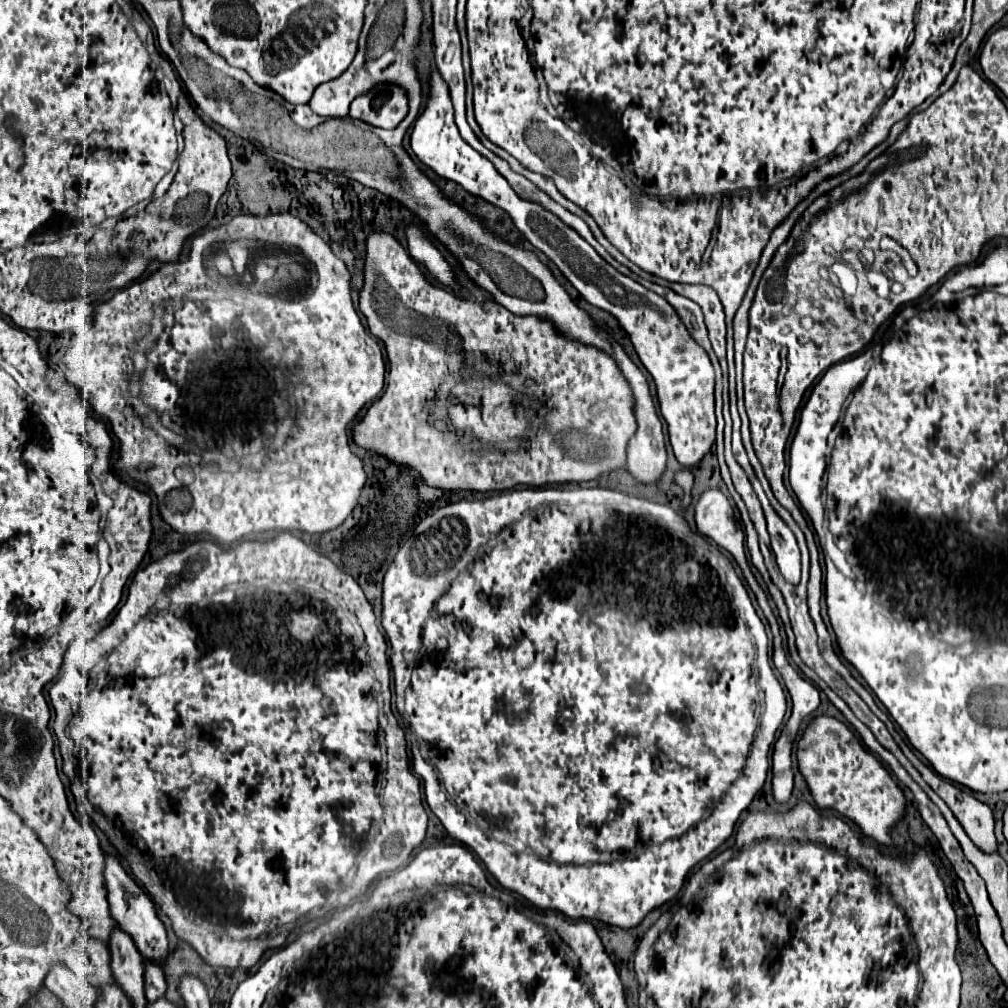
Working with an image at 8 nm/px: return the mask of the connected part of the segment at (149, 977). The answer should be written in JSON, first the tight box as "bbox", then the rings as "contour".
{"bbox":[145,961,167,1003],"contour":[[[145,961],[145,997],[153,1003],[161,999],[165,991],[167,991],[167,983],[165,983],[165,975],[161,967]]]}

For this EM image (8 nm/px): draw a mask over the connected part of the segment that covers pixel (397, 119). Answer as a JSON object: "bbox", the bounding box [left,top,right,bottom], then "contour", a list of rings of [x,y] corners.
{"bbox":[349,85,407,129],"contour":[[[379,85],[351,103],[349,117],[373,127],[395,129],[407,115],[407,97],[401,87]]]}

